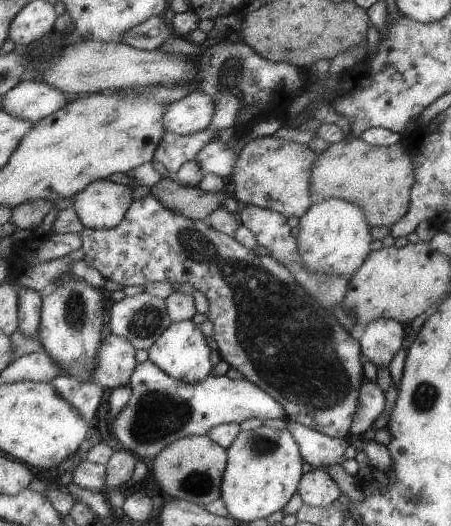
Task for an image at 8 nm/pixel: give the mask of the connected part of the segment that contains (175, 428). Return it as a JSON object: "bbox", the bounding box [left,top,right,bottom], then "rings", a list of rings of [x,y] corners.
{"bbox":[112,358,287,461],"rings":[[[150,358],[135,369],[131,377],[132,387],[131,401],[127,403],[125,411],[119,413],[119,417],[112,423],[113,436],[126,450],[134,452],[144,461],[154,461],[169,445],[175,441],[189,436],[208,435],[217,425],[227,423],[243,424],[249,418],[258,418],[262,421],[269,419],[287,420],[287,411],[282,403],[277,401],[261,389],[259,385],[249,379],[229,379],[229,377],[217,377],[210,375],[205,381],[199,383],[186,383],[171,377],[162,371]]]}

